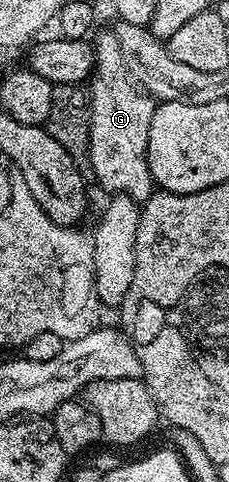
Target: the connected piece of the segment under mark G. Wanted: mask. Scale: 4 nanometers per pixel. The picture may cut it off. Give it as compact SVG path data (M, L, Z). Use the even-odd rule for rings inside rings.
M111 30L97 36L93 44L93 75L87 84L91 106L91 166L92 179L98 180L109 194L130 196L143 202L153 195L155 185L147 162L147 134L155 101L137 87L123 62L119 38Z

